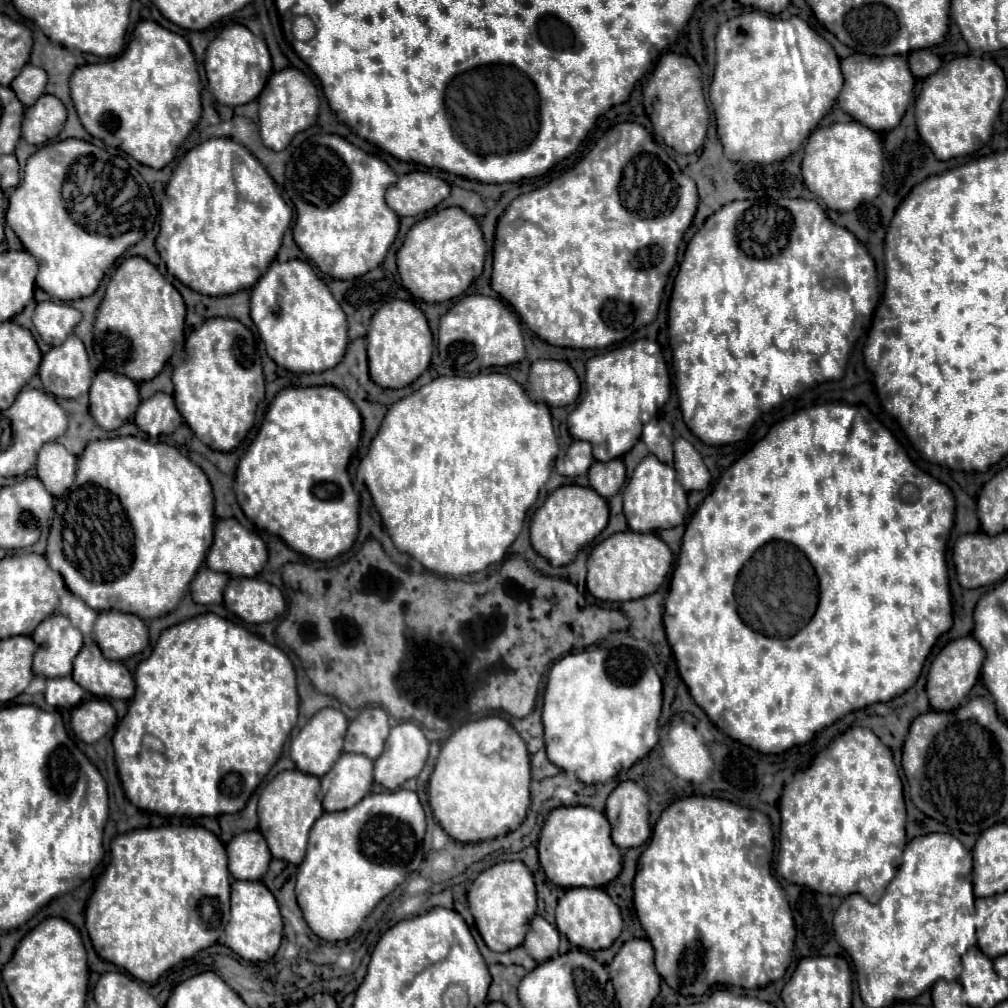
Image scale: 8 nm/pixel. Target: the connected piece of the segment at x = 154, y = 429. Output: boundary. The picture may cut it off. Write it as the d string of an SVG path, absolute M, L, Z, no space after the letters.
M156 393L150 399L140 403L140 409L136 411L134 423L140 431L144 431L150 437L158 435L170 435L182 425L182 417L166 393Z

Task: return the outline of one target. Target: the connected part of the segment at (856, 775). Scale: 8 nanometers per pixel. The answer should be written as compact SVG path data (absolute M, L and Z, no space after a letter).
M852 727L846 733L842 733L840 737L836 737L832 741L830 747L826 747L816 759L814 763L806 769L806 771L798 771L794 775L794 779L784 787L782 797L780 797L780 815L782 815L782 825L780 825L780 853L778 853L778 867L776 873L796 885L804 885L816 893L822 895L838 895L838 897L846 897L850 893L860 893L864 895L870 903L878 903L880 897L884 895L886 885L892 881L892 877L896 875L900 863L902 863L902 853L906 847L906 805L904 805L904 787L902 787L902 779L898 775L898 769L894 765L892 759L892 751L870 731L864 727Z

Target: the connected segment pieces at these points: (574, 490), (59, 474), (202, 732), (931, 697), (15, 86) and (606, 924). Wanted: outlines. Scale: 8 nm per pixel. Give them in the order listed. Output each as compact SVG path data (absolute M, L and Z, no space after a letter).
M562 485L554 493L548 495L544 505L534 513L530 523L530 539L532 547L538 555L546 557L554 567L568 565L576 553L590 541L598 537L598 533L608 523L608 503L590 487L580 485Z
M46 443L38 451L38 479L44 483L48 493L62 497L70 489L76 473L76 457L60 443Z
M214 613L198 615L194 619L182 621L166 631L162 631L158 643L154 645L154 651L148 659L144 659L136 667L136 693L128 705L126 717L120 721L116 727L116 733L112 737L114 753L116 753L116 765L118 765L118 775L124 787L126 797L130 799L132 805L144 811L160 813L160 815L188 815L188 817L218 817L224 813L238 813L246 807L250 795L254 789L260 785L260 781L266 777L270 767L276 763L276 759L282 753L284 741L288 739L296 719L298 719L298 693L296 693L296 673L292 667L292 661L286 657L284 651L278 647L266 643L262 637L252 635L244 627L222 619Z
M960 637L950 641L932 661L930 671L928 671L928 683L926 683L926 693L930 707L936 711L952 711L958 709L964 701L970 689L974 687L978 675L980 675L980 665L984 661L984 649L980 649L980 643L974 637Z
M24 65L24 69L20 71L20 75L12 81L12 91L16 93L16 97L20 97L24 107L30 107L36 103L36 99L40 95L44 95L44 87L46 87L46 71L34 65Z
M568 888L556 907L556 927L560 935L566 935L572 945L586 951L598 951L608 949L618 939L618 935L622 933L622 917L620 909L604 888Z

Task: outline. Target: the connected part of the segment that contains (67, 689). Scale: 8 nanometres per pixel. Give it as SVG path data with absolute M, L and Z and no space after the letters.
M72 677L46 679L46 703L52 707L76 707L84 697L84 689Z

